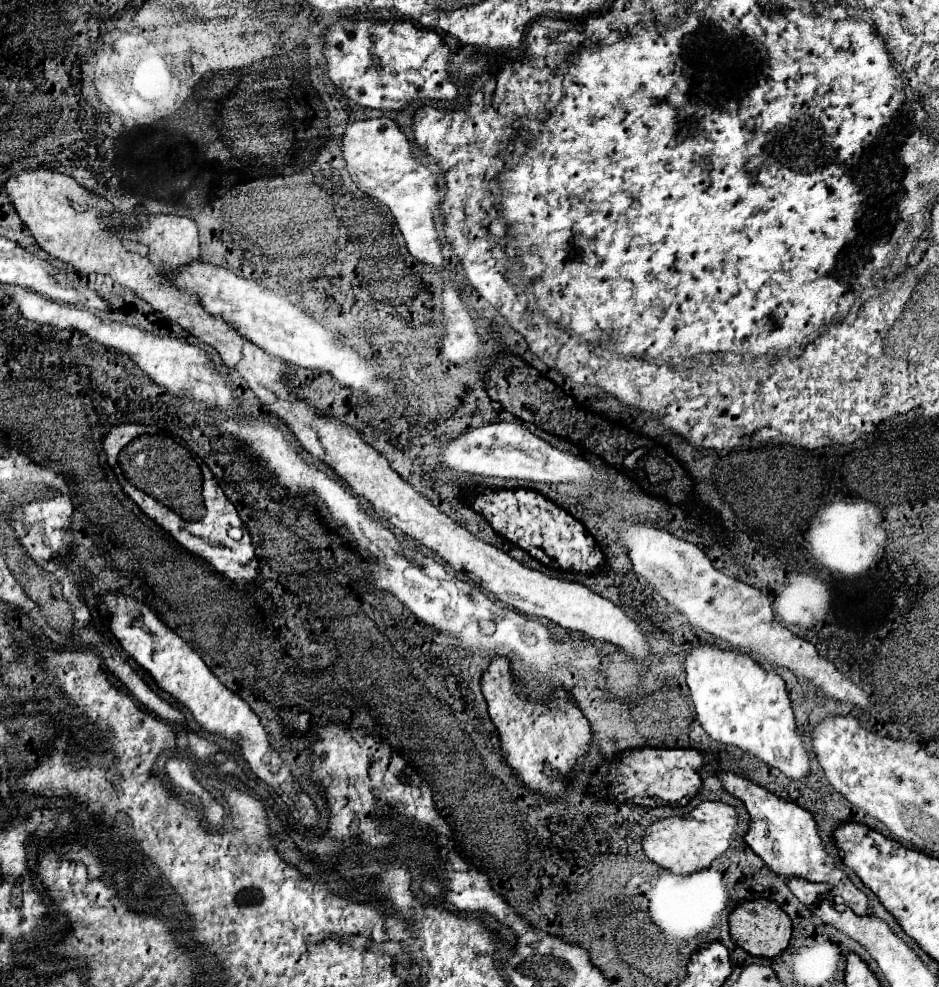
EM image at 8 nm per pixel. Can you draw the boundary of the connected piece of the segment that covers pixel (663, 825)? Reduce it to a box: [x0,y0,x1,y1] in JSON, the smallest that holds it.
[642,802,738,874]

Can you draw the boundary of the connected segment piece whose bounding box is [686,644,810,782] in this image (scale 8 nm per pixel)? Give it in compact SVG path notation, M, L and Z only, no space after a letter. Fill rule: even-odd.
M702 644L686 656L686 682L698 720L712 740L732 742L768 766L782 770L788 778L806 782L810 772L808 752L796 732L784 680L776 672L764 670L750 656Z

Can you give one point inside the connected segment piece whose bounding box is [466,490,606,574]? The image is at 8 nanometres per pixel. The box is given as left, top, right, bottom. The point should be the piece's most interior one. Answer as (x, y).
(548, 533)

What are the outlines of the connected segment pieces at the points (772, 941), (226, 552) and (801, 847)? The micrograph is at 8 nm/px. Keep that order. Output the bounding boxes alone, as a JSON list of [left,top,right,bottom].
[[730,900,792,958],[130,462,260,586],[718,772,870,916]]

